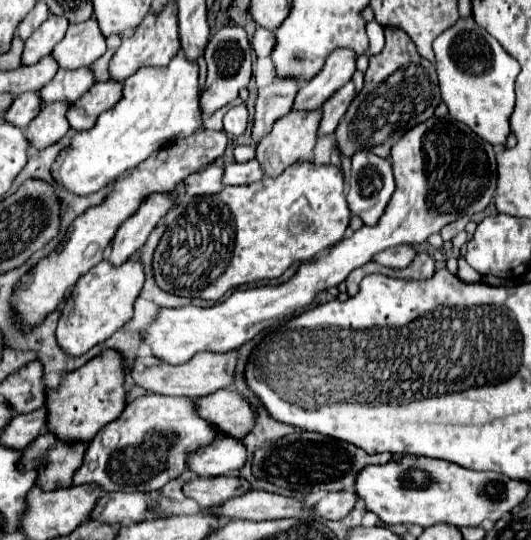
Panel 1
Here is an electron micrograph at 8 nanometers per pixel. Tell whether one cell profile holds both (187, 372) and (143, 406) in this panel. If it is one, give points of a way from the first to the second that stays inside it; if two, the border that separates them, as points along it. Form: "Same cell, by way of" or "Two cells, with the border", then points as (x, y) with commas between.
Two cells, with the border (144, 393), (187, 397), (188, 399), (193, 400)

